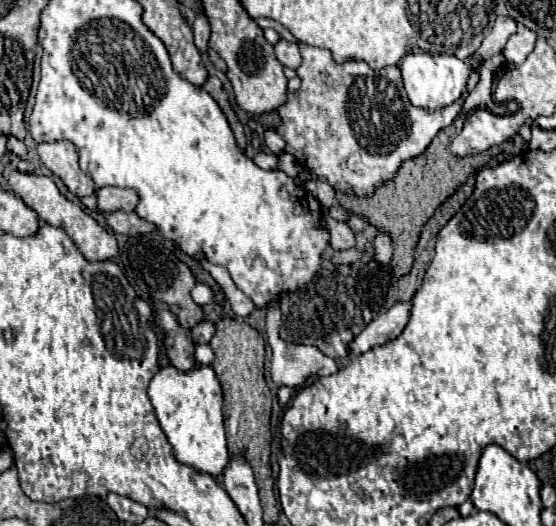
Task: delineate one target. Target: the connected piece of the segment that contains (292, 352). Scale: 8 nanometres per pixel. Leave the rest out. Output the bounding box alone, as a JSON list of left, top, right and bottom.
[265,299,339,389]

